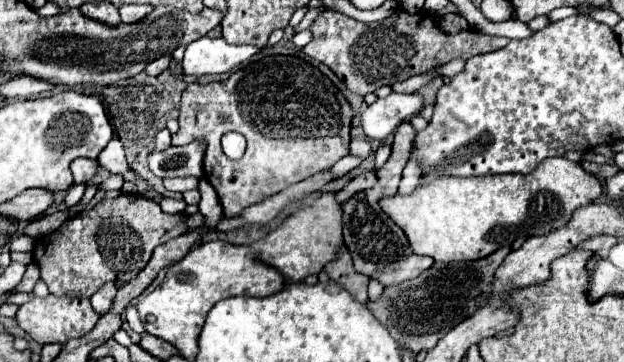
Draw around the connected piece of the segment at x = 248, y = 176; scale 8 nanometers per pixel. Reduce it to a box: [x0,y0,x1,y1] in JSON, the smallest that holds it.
[172,54,352,216]

